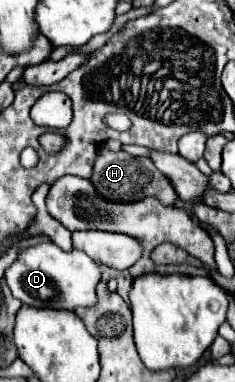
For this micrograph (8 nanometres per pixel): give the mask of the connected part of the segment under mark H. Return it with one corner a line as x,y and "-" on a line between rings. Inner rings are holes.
100,150
94,162
94,174
92,174
92,184
96,190
110,200
120,200
120,202
134,202
146,196
158,198
162,204
174,204
178,200
176,190
172,188
170,180
152,164
150,158
134,158
126,152
110,152
110,150

